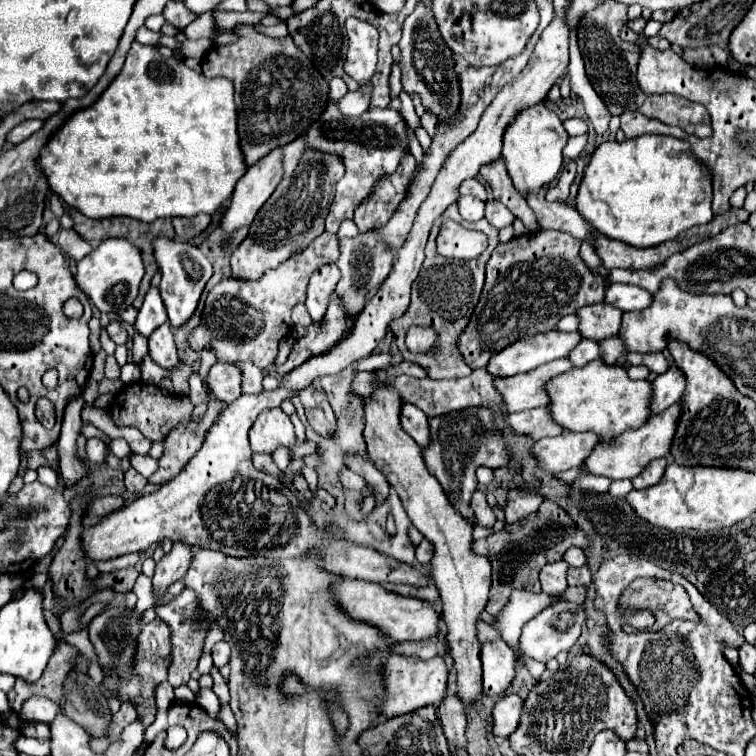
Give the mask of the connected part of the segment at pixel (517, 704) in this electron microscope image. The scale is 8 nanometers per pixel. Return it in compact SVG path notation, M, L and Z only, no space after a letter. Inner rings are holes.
M517 694L501 696L501 700L493 706L493 736L507 738L515 728L521 716L523 700Z

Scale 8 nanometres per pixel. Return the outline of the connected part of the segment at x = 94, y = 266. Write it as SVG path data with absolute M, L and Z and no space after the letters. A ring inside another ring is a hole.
M111 238L111 240L101 242L91 254L87 254L83 260L77 262L75 284L83 294L87 294L87 298L101 312L115 314L133 304L133 300L137 298L137 290L139 290L143 272L145 270L143 270L143 262L141 262L141 252L127 240Z

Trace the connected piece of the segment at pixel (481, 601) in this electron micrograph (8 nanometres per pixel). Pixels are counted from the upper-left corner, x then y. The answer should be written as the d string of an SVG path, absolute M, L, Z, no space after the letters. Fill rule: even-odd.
M373 380L373 392L369 396L361 396L365 410L365 442L367 454L377 466L377 470L387 478L387 482L397 490L403 508L413 522L413 526L435 544L435 556L431 560L431 572L435 576L435 586L439 590L443 610L441 618L447 624L449 632L449 648L451 658L457 668L457 696L465 702L465 706L479 700L481 694L481 644L477 640L475 622L483 612L489 586L491 586L491 564L485 556L477 556L471 550L471 532L469 524L449 508L449 500L445 500L445 492L433 476L429 476L425 468L425 460L421 460L421 448L411 440L411 436L399 424L401 398L387 384Z

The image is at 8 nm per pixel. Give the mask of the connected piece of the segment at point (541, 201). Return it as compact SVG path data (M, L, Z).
M537 192L537 196L527 196L527 204L535 212L537 224L541 228L563 230L577 236L579 240L589 238L593 242L595 230L583 220L583 216L573 206L565 206L557 202L551 204L545 200L545 192Z

